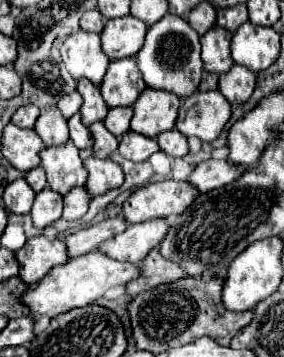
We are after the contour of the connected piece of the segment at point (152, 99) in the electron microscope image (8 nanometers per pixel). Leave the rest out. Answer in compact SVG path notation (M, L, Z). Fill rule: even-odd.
M145 88L133 106L135 116L131 120L131 130L155 138L157 134L175 126L179 106L179 96L165 90Z

